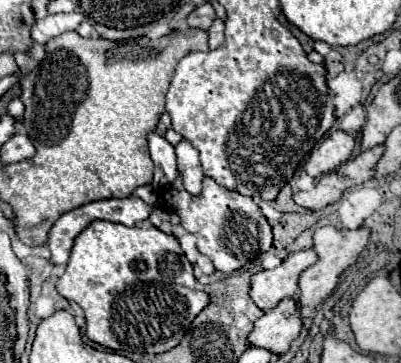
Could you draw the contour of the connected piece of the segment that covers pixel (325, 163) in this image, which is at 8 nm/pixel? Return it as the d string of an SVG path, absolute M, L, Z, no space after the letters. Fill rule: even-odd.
M332 131L314 147L310 157L306 159L306 165L304 165L306 173L312 177L320 177L336 169L352 155L354 145L356 145L354 137L348 135L346 131Z

